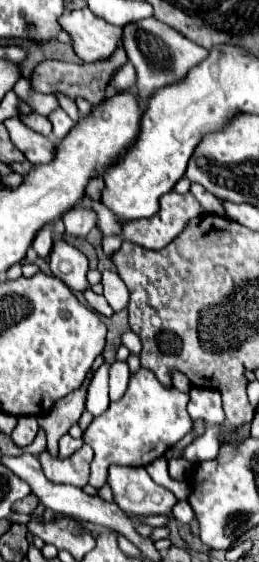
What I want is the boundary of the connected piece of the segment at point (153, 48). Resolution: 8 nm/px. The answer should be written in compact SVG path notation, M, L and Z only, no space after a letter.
M155 17L125 25L125 51L137 69L137 91L143 101L151 99L151 95L159 87L167 87L171 83L183 81L187 71L195 67L195 63L201 63L203 59L207 59L209 55L205 47L197 45L195 41L171 29L169 25L157 21Z

